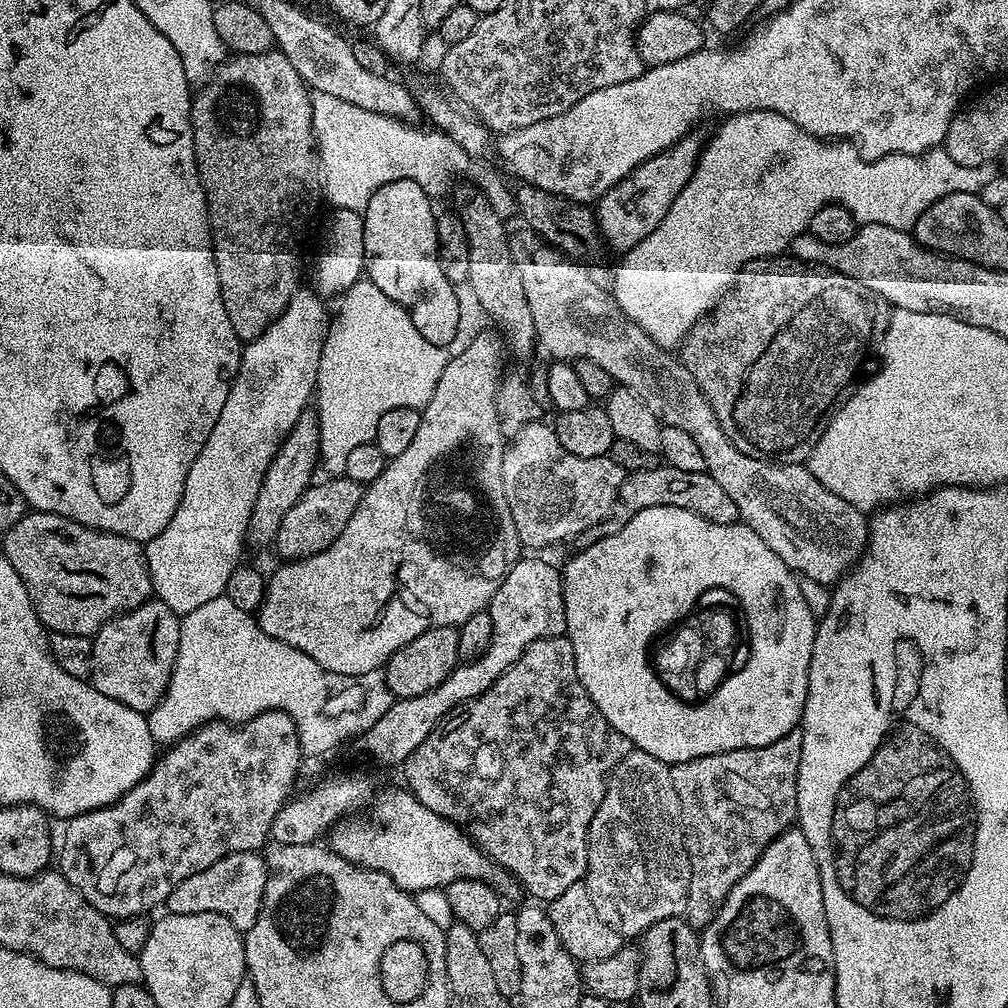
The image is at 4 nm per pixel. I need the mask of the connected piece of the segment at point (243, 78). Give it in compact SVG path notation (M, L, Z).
M269 50L267 52L259 52L258 54L232 54L223 62L215 65L214 71L199 85L198 91L192 98L192 141L194 142L194 150L196 151L196 168L200 171L200 180L204 184L204 197L208 203L208 226L212 230L212 249L214 250L214 258L218 266L218 282L222 290L222 302L226 306L226 314L230 314L230 326L234 326L234 334L237 341L251 342L258 339L267 330L279 316L284 313L286 306L298 294L296 288L300 284L300 239L304 236L304 227L308 224L308 219L316 212L320 200L322 204L322 177L318 171L318 153L316 151L316 141L312 130L312 96L310 89L305 84L304 79L298 74L298 70L294 70L294 66L290 64L290 58L283 56L278 50Z

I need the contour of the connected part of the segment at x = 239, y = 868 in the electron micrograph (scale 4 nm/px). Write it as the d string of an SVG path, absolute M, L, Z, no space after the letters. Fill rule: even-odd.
M259 851L231 852L223 856L214 866L195 872L190 878L178 882L175 890L168 895L167 911L171 914L196 914L213 912L230 918L232 925L242 934L254 926L260 908L264 905L264 891L268 881L268 865Z

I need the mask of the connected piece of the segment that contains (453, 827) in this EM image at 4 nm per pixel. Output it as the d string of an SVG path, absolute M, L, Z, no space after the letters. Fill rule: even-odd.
M399 787L382 793L365 820L337 823L331 829L332 851L360 868L381 872L413 894L422 889L445 888L456 880L489 879L494 865L471 837L459 825L422 806L407 787Z

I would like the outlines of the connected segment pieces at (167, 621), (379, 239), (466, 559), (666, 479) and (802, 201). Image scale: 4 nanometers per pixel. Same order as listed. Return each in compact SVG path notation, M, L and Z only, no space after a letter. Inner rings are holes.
M155 598L106 621L92 640L91 683L106 698L145 714L164 696L176 665L181 617Z
M395 180L394 182L386 182L386 186L379 188L370 198L370 202L363 210L364 218L364 251L366 259L364 262L364 272L367 279L374 282L374 286L378 286L378 290L382 290L382 294L386 294L386 298L390 298L398 306L407 309L409 318L412 319L413 326L418 330L418 334L422 334L422 338L426 338L426 342L430 342L434 346L447 349L448 344L452 344L456 340L456 335L460 332L460 300L456 297L457 289L446 278L446 274L442 274L440 266L440 243L438 242L438 234L436 233L436 212L432 208L432 200L429 189L423 188L418 182L413 180Z
M476 336L457 356L453 355L449 359L446 370L442 370L442 378L438 378L438 386L434 386L434 394L430 398L430 402L424 405L421 411L418 431L414 433L414 442L410 442L410 446L406 446L406 450L402 450L402 454L391 457L385 463L382 474L377 480L363 489L354 514L350 514L346 528L342 530L342 534L338 534L338 538L334 538L331 546L313 556L281 563L281 568L270 576L266 584L264 602L258 609L258 623L262 631L271 636L279 636L286 643L293 644L314 662L318 662L318 666L322 666L334 674L357 676L367 672L375 673L399 648L406 646L406 642L418 638L418 634L438 626L459 626L466 622L466 618L487 609L498 586L502 586L506 574L522 556L520 535L516 533L514 522L508 518L507 511L501 510L499 507L497 507L498 509L484 508L491 500L499 501L502 496L500 467L504 457L504 448L502 440L500 444L502 425L496 416L496 387L499 386L502 379L502 371L500 372L502 344L497 337L496 340L492 336ZM451 512L456 516L461 516L468 524L432 524L435 522L436 516L448 516Z
M654 466L650 470L629 472L620 487L618 504L628 514L650 510L654 506L674 506L719 524L735 524L740 520L740 511L738 506L734 506L734 498L730 498L730 494L726 494L726 490L722 490L722 486L718 486L718 482L714 482L706 470L687 472L667 466Z
M740 112L727 117L728 120L712 136L712 141L703 145L700 160L696 163L694 174L690 182L674 198L670 210L666 210L666 218L662 218L660 225L638 246L631 248L629 252L623 253L619 257L620 265L616 268L616 273L612 276L612 288L610 295L616 301L616 307L630 322L637 324L648 337L650 337L661 350L669 350L676 343L683 341L691 333L692 329L715 309L718 301L735 285L736 274L745 266L753 262L763 261L765 258L776 258L780 251L787 249L792 243L792 239L801 235L811 225L814 214L825 204L840 204L848 213L854 217L857 225L881 224L891 228L911 229L918 222L918 218L934 202L946 198L950 194L959 192L979 193L990 178L998 175L997 169L992 164L984 164L981 168L971 168L970 166L958 166L954 158L950 158L944 153L943 147L925 152L923 156L887 156L881 160L871 162L863 159L855 147L848 142L825 142L823 139L812 136L809 132L803 132L798 125L790 118L786 118L777 112Z

